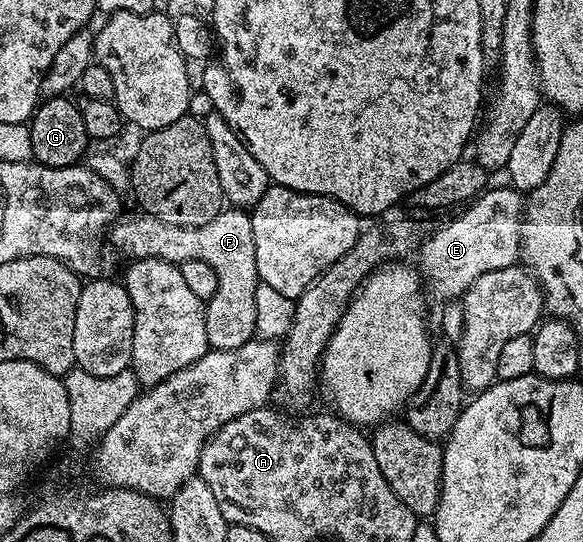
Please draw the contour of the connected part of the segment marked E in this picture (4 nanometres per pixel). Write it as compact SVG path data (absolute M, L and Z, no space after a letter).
M510 185L488 188L474 202L464 205L456 213L460 214L445 223L428 242L426 239L417 251L417 269L426 293L432 299L459 300L473 280L485 276L485 272L516 265L523 245L524 205L524 195Z

